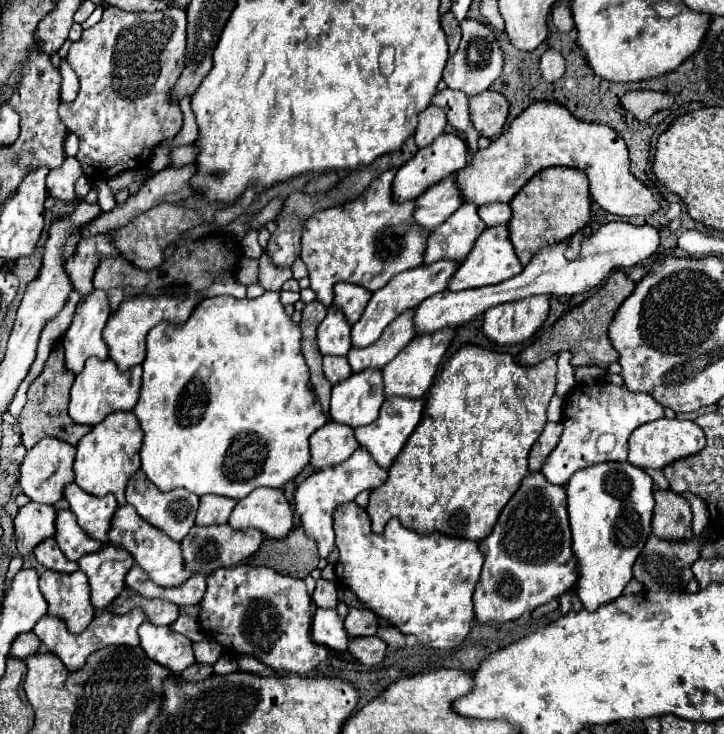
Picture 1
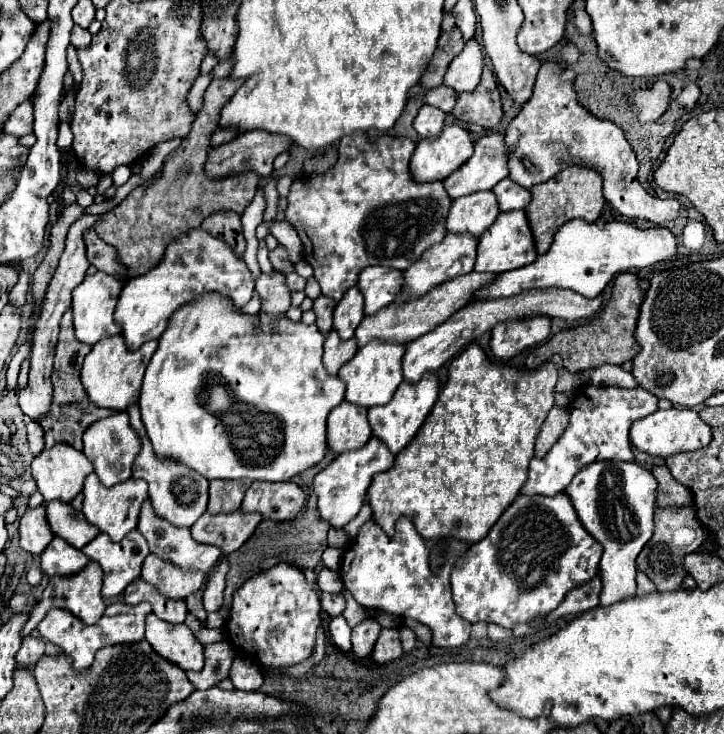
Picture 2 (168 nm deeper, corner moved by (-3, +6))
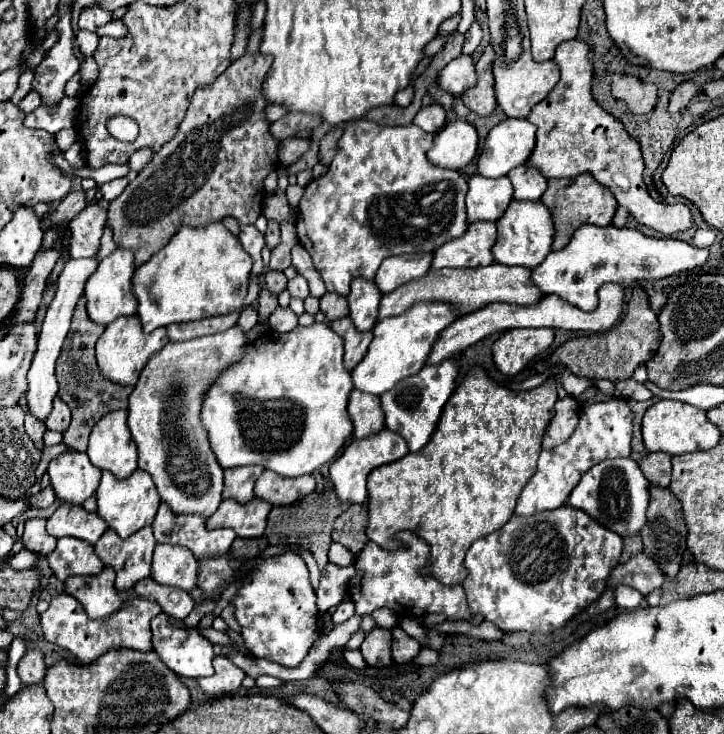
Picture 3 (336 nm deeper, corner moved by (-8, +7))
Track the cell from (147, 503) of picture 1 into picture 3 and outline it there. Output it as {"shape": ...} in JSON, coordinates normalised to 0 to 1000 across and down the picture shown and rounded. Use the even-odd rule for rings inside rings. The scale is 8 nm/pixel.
{"shape":[[[327,441],[302,455],[258,466],[233,466],[220,482],[214,482],[214,488],[209,488],[209,493],[203,493],[178,540],[178,583],[192,610],[192,638],[209,646],[222,681],[233,687],[242,700],[272,700],[289,706],[305,687],[308,638],[297,629],[280,580],[275,580],[275,542],[280,540],[280,531],[286,531],[286,520],[294,520],[302,501],[308,504],[308,499],[333,488],[338,469],[338,452]]]}

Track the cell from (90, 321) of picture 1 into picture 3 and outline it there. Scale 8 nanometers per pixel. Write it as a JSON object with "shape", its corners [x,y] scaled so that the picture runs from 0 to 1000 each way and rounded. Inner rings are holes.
{"shape":[[[159,341],[148,349],[117,384],[117,406],[120,406],[120,428],[123,436],[140,444],[151,444],[167,431],[186,431],[186,406],[181,406],[181,373],[186,371],[186,360],[178,341]]]}

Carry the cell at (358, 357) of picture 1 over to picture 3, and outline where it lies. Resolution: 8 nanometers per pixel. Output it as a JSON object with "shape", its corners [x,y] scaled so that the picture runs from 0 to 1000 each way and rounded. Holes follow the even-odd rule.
{"shape":[[[675,360],[664,362],[656,368],[604,368],[604,371],[590,371],[579,381],[568,381],[548,395],[537,398],[529,403],[523,414],[523,428],[521,439],[529,433],[551,431],[562,425],[573,411],[593,411],[593,409],[606,409],[617,411],[634,428],[645,428],[653,422],[662,422],[678,411],[703,411],[703,414],[736,414],[747,406],[747,395],[742,395],[733,387],[733,368],[720,365],[720,362],[698,362],[698,360]]]}

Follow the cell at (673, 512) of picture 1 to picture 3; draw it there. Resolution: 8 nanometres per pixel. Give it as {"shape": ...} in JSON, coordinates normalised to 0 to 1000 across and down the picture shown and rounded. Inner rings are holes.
{"shape":[[[902,616],[891,621],[885,629],[891,651],[910,665],[924,665],[927,657],[927,621],[916,616]]]}

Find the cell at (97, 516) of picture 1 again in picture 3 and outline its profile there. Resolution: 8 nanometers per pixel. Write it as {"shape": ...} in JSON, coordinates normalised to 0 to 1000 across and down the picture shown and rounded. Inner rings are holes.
{"shape":[[[186,640],[178,651],[173,654],[159,654],[159,649],[153,643],[142,643],[142,651],[140,651],[140,659],[134,665],[134,687],[137,687],[137,695],[134,700],[151,714],[153,722],[159,722],[167,733],[175,733],[181,730],[184,725],[195,722],[198,717],[209,714],[214,700],[217,700],[217,692],[220,692],[220,673],[214,668],[214,659],[209,654],[209,649],[198,640]]]}

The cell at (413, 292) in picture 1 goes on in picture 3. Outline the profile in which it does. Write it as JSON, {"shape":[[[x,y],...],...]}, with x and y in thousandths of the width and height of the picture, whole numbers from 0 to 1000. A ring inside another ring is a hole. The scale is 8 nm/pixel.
{"shape":[[[684,302],[648,305],[645,316],[601,341],[595,368],[609,365],[662,365],[681,357],[678,335],[684,330]]]}

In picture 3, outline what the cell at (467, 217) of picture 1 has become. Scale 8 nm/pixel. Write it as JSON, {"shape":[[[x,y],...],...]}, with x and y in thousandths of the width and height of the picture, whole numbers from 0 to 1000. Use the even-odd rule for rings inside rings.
{"shape":[[[651,240],[648,245],[648,262],[645,262],[645,302],[662,302],[662,300],[670,300],[670,302],[686,302],[695,289],[700,286],[703,275],[709,272],[709,253],[703,248],[700,240],[695,243],[667,243],[667,240]]]}

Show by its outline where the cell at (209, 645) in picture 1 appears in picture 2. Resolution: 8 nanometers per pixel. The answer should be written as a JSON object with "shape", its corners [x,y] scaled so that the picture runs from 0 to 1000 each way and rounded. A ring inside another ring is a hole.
{"shape":[[[307,873],[307,876],[285,879],[282,881],[282,895],[285,895],[285,903],[282,903],[279,914],[273,914],[273,917],[260,914],[257,917],[262,931],[276,941],[285,941],[285,939],[296,936],[307,925],[315,922],[315,914],[318,914],[320,898],[323,898],[323,887],[320,887],[318,876]]]}

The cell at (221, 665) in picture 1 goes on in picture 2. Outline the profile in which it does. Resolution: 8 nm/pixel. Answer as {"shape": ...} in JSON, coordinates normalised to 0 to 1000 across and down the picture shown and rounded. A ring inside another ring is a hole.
{"shape":[[[326,892],[323,895],[320,911],[318,911],[318,925],[320,925],[326,939],[337,939],[337,941],[359,939],[359,933],[365,931],[362,909],[340,892]]]}

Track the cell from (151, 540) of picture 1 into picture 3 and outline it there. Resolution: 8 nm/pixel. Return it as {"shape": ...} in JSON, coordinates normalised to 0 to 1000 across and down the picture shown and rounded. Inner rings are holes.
{"shape":[[[222,684],[211,708],[211,728],[220,741],[239,741],[261,747],[272,763],[311,757],[325,736],[322,722],[283,722],[283,706],[272,700],[239,700],[236,692]]]}

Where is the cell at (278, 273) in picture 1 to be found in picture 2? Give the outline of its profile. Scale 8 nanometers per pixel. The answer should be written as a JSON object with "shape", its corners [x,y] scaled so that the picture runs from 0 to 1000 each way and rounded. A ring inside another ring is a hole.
{"shape":[[[362,372],[354,383],[354,399],[362,407],[362,424],[381,432],[395,432],[395,424],[401,421],[401,396],[392,386],[392,372]]]}

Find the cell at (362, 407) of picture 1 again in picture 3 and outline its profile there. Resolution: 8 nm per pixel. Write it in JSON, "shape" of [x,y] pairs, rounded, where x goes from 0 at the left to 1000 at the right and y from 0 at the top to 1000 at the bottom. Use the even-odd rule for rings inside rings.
{"shape":[[[581,411],[573,414],[562,428],[554,428],[551,433],[532,433],[529,439],[518,441],[515,447],[515,466],[510,469],[507,482],[501,490],[488,501],[488,523],[493,531],[526,540],[529,534],[543,531],[543,526],[579,507],[587,496],[587,488],[595,477],[595,469],[601,466],[604,455],[620,444],[631,433],[631,425],[620,420],[615,411]]]}

